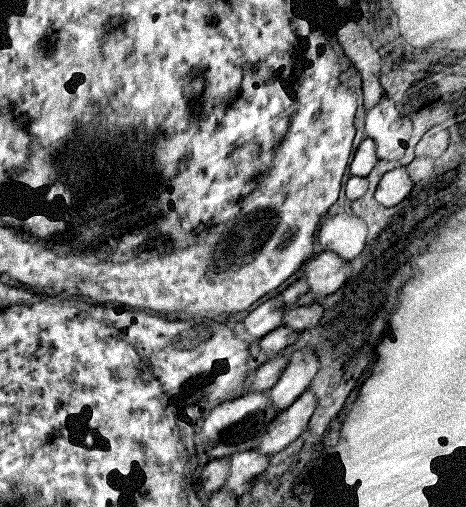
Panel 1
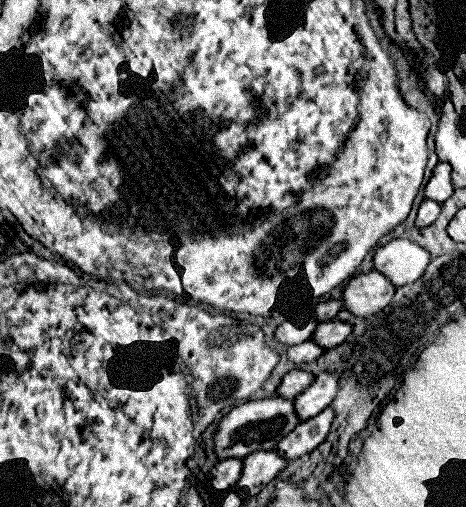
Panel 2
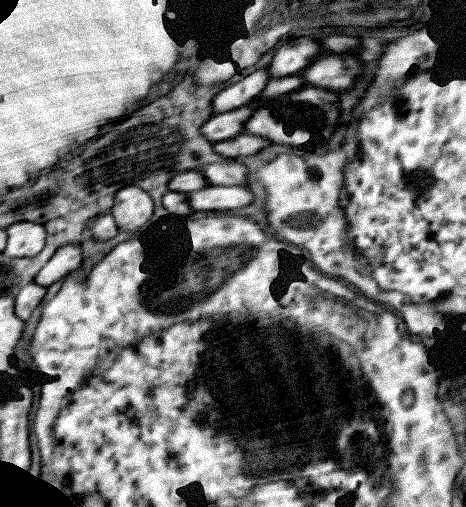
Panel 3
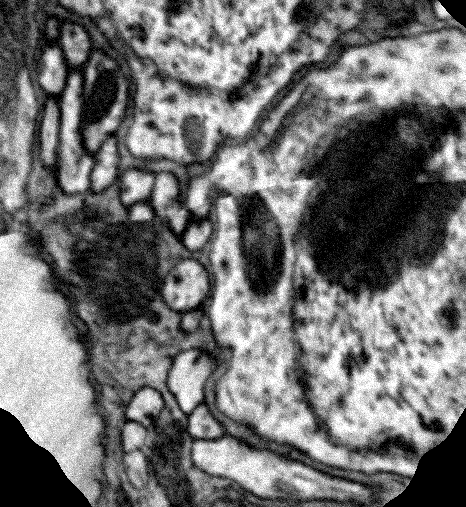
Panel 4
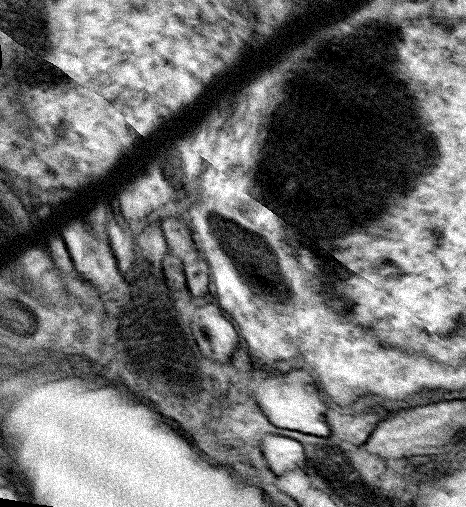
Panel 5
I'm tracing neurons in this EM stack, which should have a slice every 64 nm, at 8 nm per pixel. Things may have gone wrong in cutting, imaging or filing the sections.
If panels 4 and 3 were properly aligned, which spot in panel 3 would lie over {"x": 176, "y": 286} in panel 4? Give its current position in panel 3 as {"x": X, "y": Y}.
{"x": 135, "y": 198}

